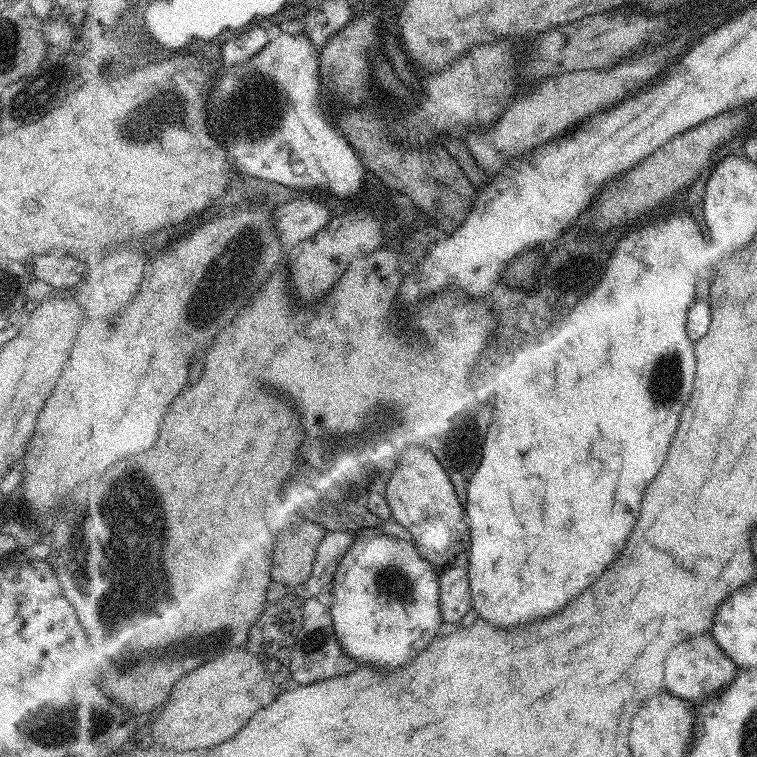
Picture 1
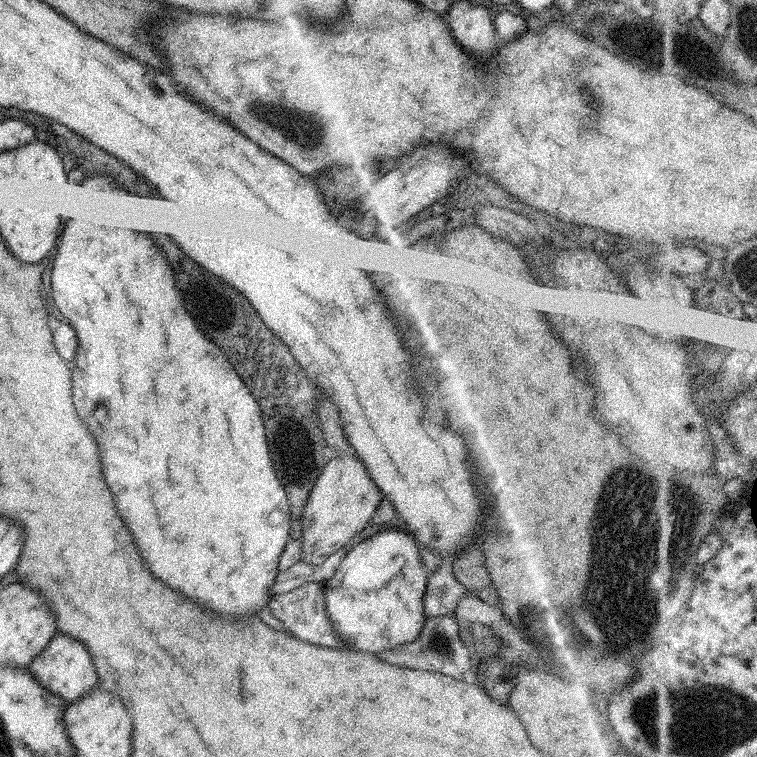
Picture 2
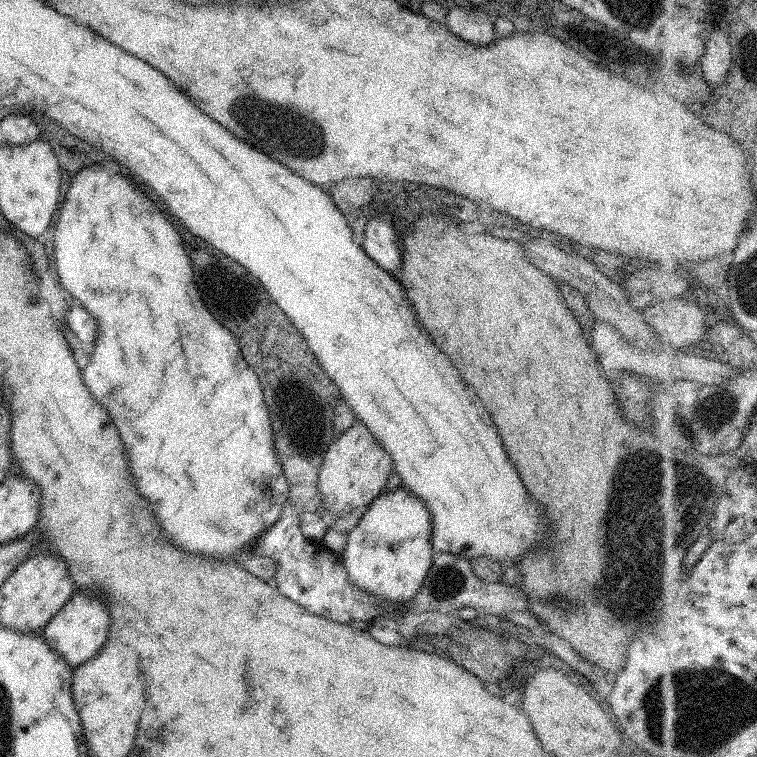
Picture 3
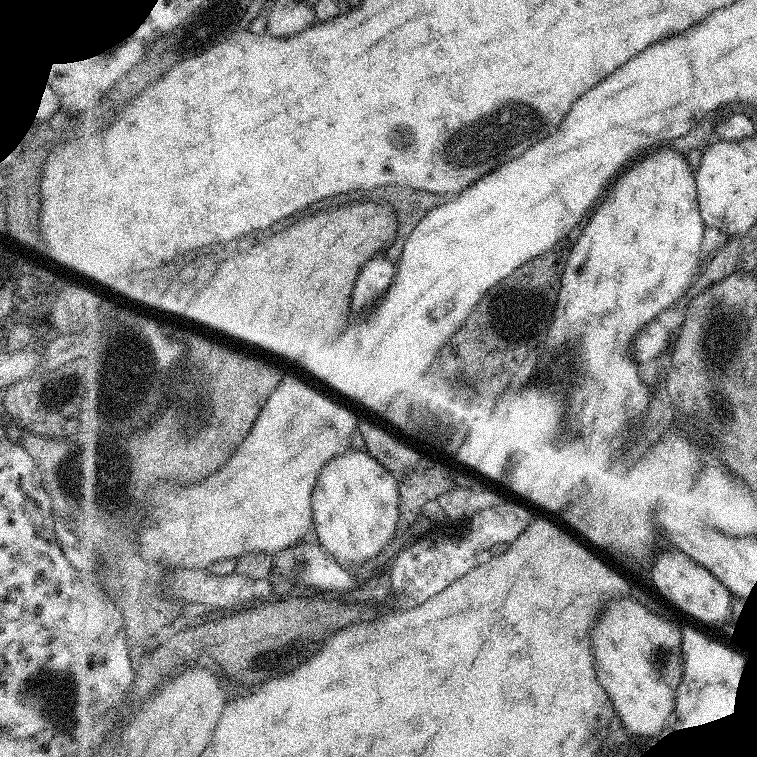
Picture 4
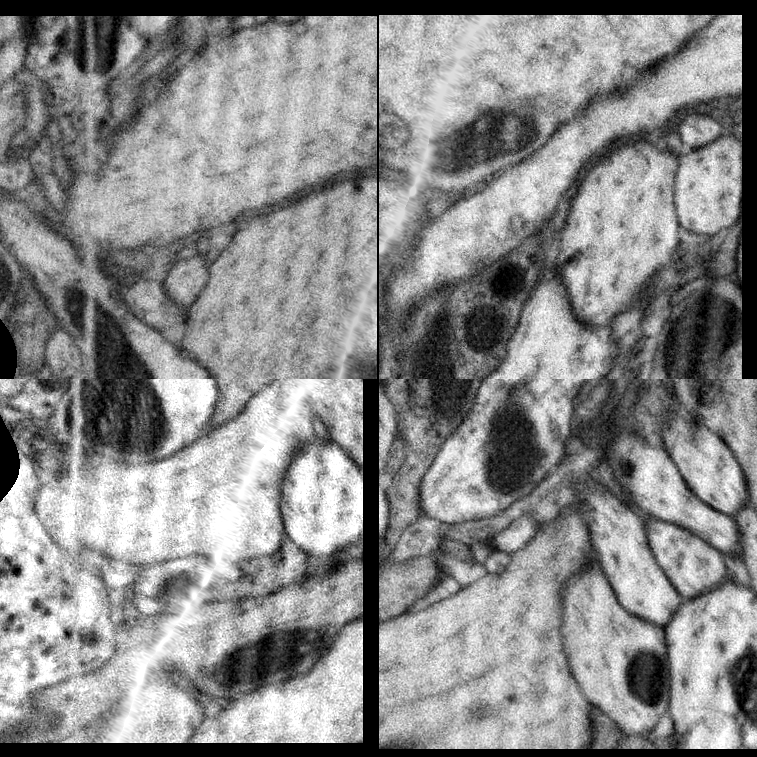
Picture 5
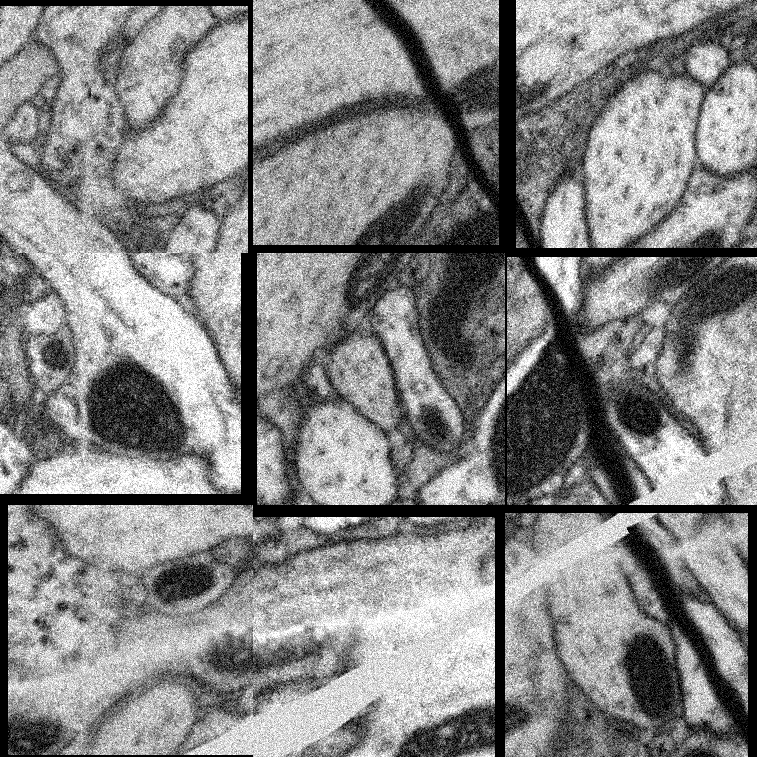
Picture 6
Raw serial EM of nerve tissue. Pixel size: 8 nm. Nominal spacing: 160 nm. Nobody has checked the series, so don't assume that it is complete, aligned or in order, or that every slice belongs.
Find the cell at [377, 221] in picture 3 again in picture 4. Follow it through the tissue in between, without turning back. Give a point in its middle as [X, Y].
[376, 277]

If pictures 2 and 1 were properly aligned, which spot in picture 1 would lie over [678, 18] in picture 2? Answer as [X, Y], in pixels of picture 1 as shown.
[83, 35]

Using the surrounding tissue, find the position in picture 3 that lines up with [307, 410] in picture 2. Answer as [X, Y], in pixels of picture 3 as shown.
[307, 387]

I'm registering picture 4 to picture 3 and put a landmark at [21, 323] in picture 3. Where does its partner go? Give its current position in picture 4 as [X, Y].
[736, 336]

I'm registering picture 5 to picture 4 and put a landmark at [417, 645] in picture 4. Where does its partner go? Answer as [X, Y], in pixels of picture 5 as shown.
[414, 657]

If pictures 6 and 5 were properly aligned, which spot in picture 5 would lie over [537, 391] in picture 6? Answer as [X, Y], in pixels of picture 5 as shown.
[505, 407]

